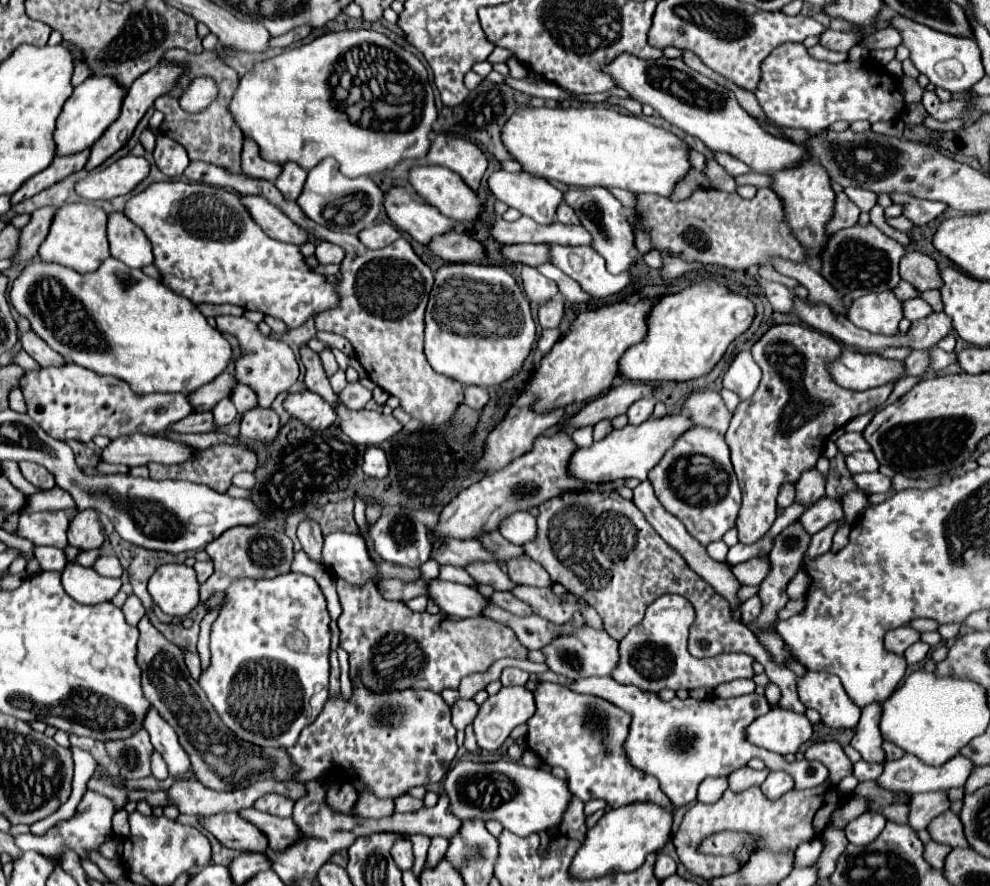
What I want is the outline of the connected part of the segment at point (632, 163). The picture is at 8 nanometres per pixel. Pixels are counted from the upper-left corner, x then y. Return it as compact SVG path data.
M527 107L519 109L503 125L503 143L507 151L521 163L523 171L555 179L569 185L599 185L619 187L633 193L655 193L669 197L677 183L683 181L693 169L689 161L689 145L675 133L655 127L641 117L625 115L609 107L583 107L583 109L549 109L549 107Z

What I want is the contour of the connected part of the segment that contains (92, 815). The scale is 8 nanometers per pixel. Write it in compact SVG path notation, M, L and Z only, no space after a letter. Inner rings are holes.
M87 791L77 807L77 813L73 815L73 819L69 821L61 821L57 823L53 829L49 829L45 835L37 837L37 835L31 835L31 833L25 833L25 835L15 835L15 845L21 849L21 851L27 851L27 849L33 849L33 851L39 851L47 857L57 857L61 855L61 847L71 847L79 853L79 857L85 857L85 851L87 849L97 849L107 833L111 831L111 817L115 813L115 807L113 803L101 795L101 793L95 793L95 791Z

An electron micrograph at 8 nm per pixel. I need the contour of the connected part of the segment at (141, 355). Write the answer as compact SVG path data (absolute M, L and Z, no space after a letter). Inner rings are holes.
M109 257L107 261L103 261L103 263L101 263L101 269L97 269L97 271L93 271L93 273L85 273L85 275L81 275L81 273L69 269L69 267L53 265L53 263L35 263L35 265L29 265L29 267L23 269L23 273L13 281L13 285L11 285L11 289L9 289L9 301L11 301L11 305L13 305L21 315L25 315L25 317L29 319L31 329L33 329L51 349L55 349L57 353L61 353L65 359L71 359L73 363L77 363L77 365L81 365L81 367L85 367L85 369L91 369L91 371L95 371L95 373L99 373L99 375L113 375L113 377L119 377L119 379L127 381L135 393L177 393L177 391L179 391L179 393L189 395L189 393L197 391L199 387L211 383L217 375L221 375L221 373L227 369L227 365L231 363L231 359L233 359L233 347L229 345L229 341L227 341L217 329L213 329L213 327L207 323L207 319L201 315L201 311L199 311L189 299L185 299L185 297L181 297L181 295L175 295L175 293L173 293L171 289L167 289L161 281L147 277L141 269L131 269L131 267L127 267L125 263L115 261L113 257Z

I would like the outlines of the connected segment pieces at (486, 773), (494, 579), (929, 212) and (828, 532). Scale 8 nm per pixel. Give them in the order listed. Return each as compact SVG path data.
M459 761L445 777L445 793L451 801L451 811L459 819L497 819L519 837L541 833L561 825L563 815L573 799L569 783L543 769L525 767L515 761L473 763Z
M471 563L465 569L477 583L491 585L495 591L513 591L517 585L509 581L509 575L505 569L501 569L497 563Z
M893 193L891 199L893 199L893 203L905 205L903 215L905 215L907 219L911 219L915 225L925 225L925 223L929 223L931 219L935 219L935 217L945 209L945 205L939 203L939 201L915 199L915 197L911 197L911 195L901 195L901 193Z
M847 519L835 521L833 525L829 525L829 529L821 529L819 533L815 533L815 535L811 537L811 545L809 545L809 549L807 549L807 555L805 555L805 557L813 559L813 557L817 557L817 555L827 553L827 551L831 549L831 539L833 539L835 531L837 531L841 525L849 525L849 523L847 523Z

